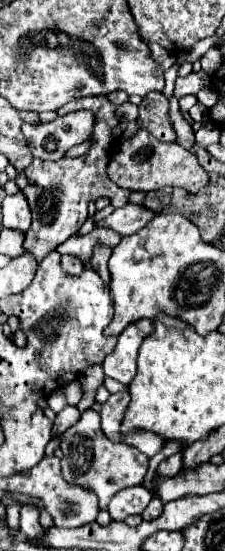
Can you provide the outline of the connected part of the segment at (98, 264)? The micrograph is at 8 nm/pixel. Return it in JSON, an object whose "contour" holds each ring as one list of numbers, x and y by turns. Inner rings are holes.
{"contour":[[95,247,95,249,93,249,93,259,91,259,91,267,101,275,101,279,103,279,105,283,111,281,109,269,107,269,109,255,111,255,111,247]]}

